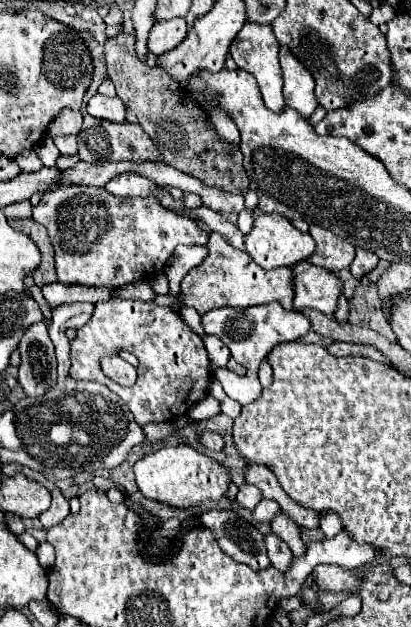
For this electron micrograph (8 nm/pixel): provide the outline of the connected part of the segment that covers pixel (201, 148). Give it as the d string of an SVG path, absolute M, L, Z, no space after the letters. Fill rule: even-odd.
M127 32L107 38L105 42L105 60L107 72L117 88L117 96L125 102L129 110L135 112L143 130L155 140L155 146L165 164L199 178L207 186L233 192L247 194L249 178L241 164L243 154L239 146L229 142L221 142L217 138L217 130L209 126L209 118L205 118L205 110L195 104L195 100L165 74L161 68L147 68L135 54L135 38Z

